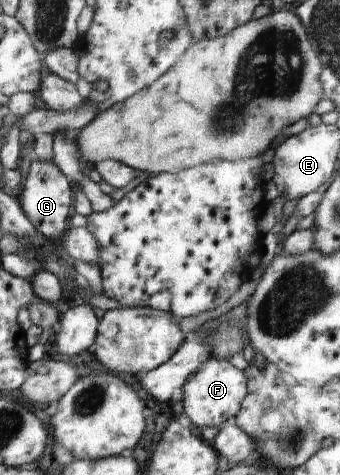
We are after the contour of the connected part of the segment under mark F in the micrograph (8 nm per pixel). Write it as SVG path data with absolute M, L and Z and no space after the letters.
M211 357L200 364L199 370L187 380L179 393L183 402L184 417L191 425L201 428L218 428L231 416L239 414L248 396L248 377L227 359Z

